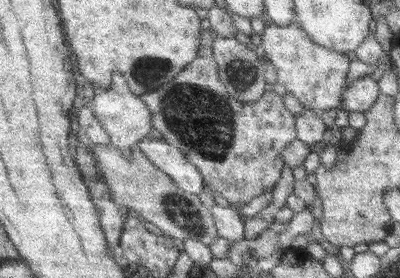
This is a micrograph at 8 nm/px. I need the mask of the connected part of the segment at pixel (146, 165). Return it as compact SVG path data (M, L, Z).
M112 143L94 145L91 150L97 157L99 171L105 177L113 200L118 205L135 210L143 220L155 224L164 235L182 241L197 239L210 247L221 237L212 209L205 207L195 193L183 190L170 174L164 173L153 161L150 161L140 148L134 148L133 156L130 158L122 154Z

